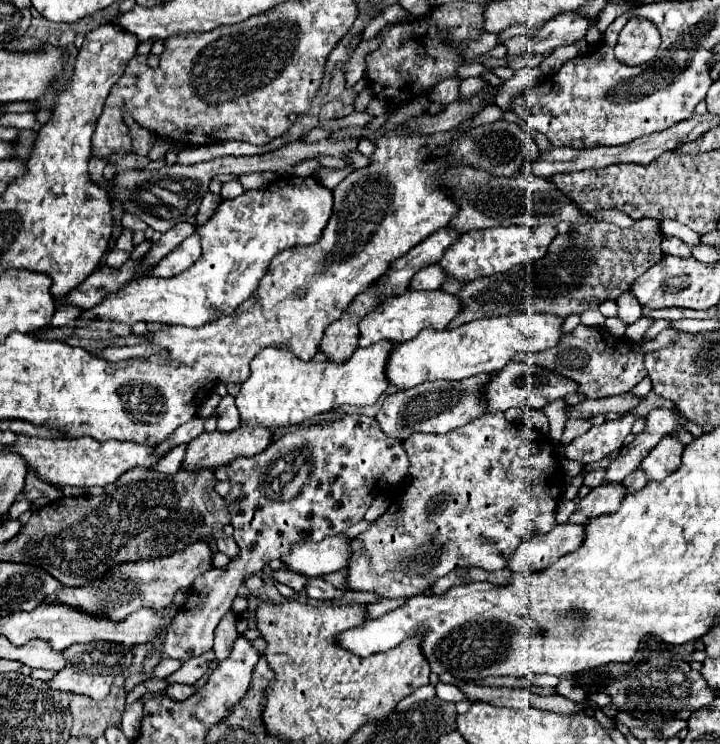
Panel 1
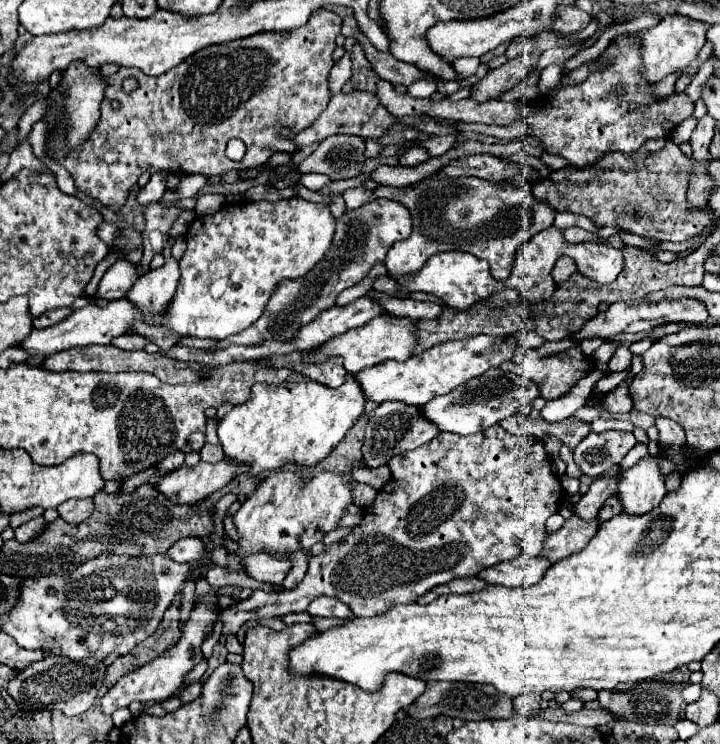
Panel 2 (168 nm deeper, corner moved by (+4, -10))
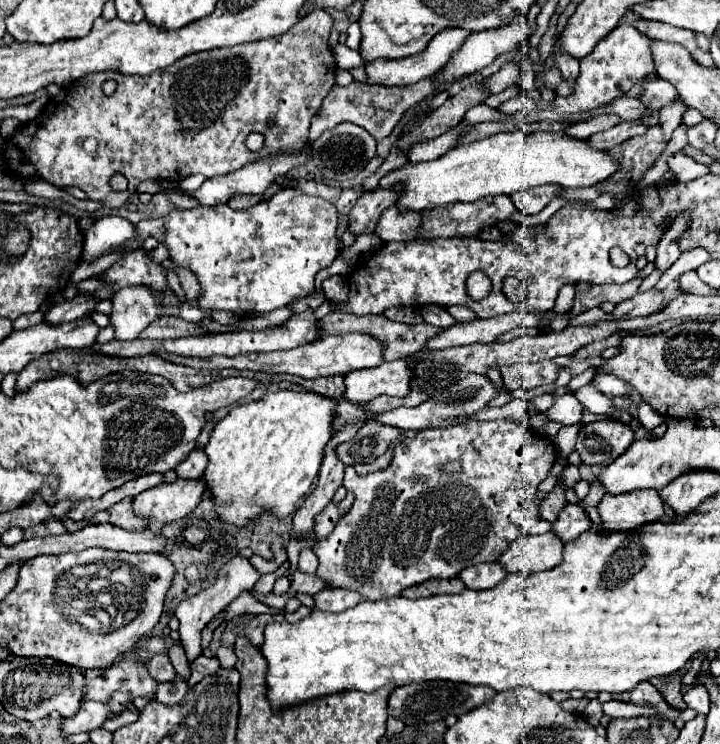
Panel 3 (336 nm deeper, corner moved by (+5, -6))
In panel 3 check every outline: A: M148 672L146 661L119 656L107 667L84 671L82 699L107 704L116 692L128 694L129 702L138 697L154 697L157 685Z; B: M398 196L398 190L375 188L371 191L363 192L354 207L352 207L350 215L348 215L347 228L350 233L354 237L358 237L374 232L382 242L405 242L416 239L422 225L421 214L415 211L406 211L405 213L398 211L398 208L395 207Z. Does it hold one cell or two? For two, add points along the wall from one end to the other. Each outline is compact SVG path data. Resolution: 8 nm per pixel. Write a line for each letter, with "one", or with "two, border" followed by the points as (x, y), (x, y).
A: one
B: two, border (394, 205), (389, 206), (379, 216), (374, 231)

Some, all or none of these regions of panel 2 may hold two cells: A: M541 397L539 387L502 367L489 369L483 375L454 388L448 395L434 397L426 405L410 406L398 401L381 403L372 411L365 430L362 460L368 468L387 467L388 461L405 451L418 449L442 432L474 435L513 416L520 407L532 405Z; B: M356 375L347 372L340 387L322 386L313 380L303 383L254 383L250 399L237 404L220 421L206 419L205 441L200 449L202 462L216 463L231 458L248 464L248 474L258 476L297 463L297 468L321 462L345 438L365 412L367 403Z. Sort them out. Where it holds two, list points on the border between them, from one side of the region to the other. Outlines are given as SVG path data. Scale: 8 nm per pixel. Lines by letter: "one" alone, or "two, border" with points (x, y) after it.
A: two, border (422, 406), (421, 414), (441, 432)
B: two, border (220, 421), (216, 426), (216, 434), (226, 457)

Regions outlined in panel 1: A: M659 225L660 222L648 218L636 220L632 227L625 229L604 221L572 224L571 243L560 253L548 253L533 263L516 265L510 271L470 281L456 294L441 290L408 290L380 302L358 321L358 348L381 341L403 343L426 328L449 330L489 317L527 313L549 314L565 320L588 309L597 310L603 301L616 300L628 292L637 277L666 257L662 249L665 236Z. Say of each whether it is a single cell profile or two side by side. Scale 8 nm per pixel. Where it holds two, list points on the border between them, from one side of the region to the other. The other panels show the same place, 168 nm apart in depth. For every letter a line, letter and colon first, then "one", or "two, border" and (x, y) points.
A: two, border (456, 294), (459, 310), (446, 328)

